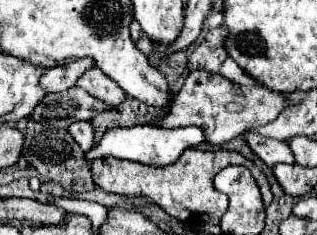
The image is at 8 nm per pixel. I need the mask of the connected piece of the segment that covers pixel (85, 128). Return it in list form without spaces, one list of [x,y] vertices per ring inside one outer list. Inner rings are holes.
[[[75,121],[67,127],[67,131],[83,151],[89,151],[93,147],[93,127],[89,121]]]

